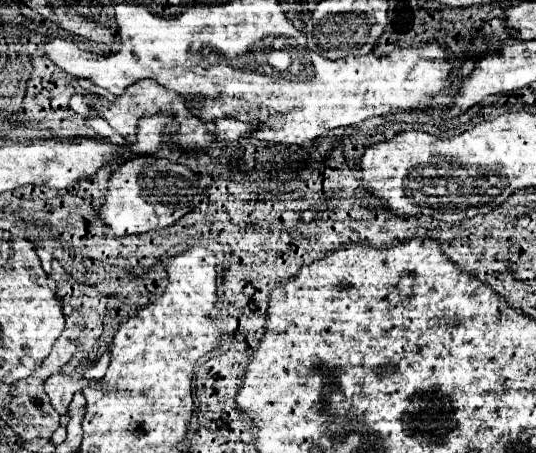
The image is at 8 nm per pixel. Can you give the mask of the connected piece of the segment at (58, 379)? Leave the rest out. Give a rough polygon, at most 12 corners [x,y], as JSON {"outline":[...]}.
{"outline":[[57,372],[45,392],[59,414],[67,412],[75,392],[103,386],[101,380],[71,378]]}

